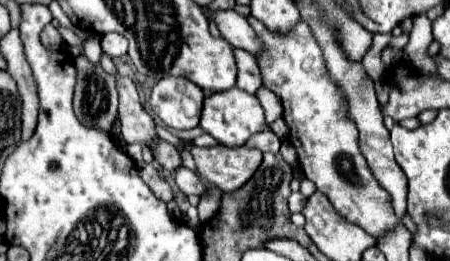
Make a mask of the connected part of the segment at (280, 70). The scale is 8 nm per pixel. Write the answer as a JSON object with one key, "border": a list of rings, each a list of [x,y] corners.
{"border":[[[253,16],[247,20],[257,36],[265,42],[265,58],[259,62],[263,84],[283,102],[283,120],[289,126],[289,142],[297,150],[305,178],[309,178],[317,190],[329,198],[333,208],[347,222],[361,226],[379,242],[397,226],[391,196],[379,186],[359,150],[357,126],[345,114],[345,96],[329,78],[323,50],[317,44],[311,28],[305,20],[299,20],[293,30],[279,34],[267,30],[265,24]]]}

